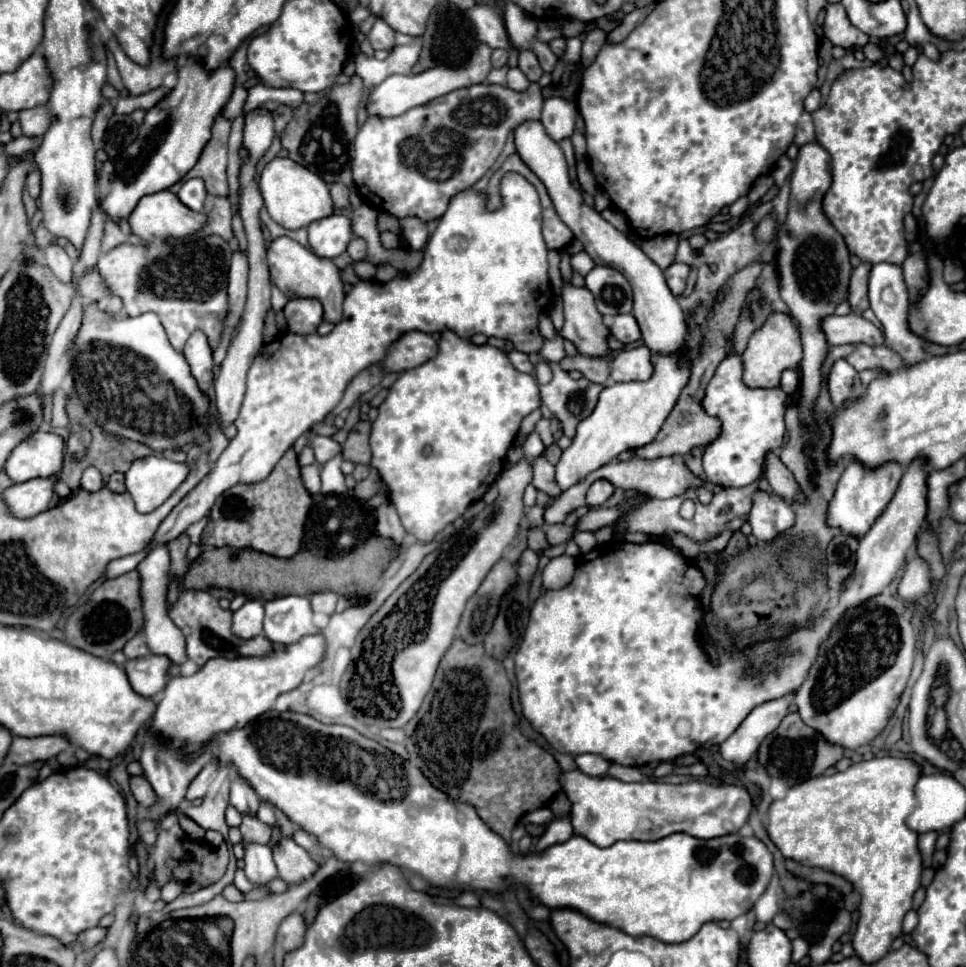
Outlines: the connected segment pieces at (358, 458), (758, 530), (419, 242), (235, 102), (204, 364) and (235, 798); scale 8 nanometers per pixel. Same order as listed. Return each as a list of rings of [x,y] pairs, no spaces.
[[[358,421],[354,429],[350,431],[348,439],[342,445],[342,455],[344,459],[352,463],[370,463],[370,445],[368,445],[368,435],[370,435],[370,421]]]
[[[756,491],[752,497],[748,523],[752,525],[752,535],[758,541],[770,543],[774,537],[794,525],[794,511],[792,505],[778,495],[766,495],[762,491]]]
[[[406,217],[400,221],[402,225],[402,237],[408,243],[410,249],[422,249],[428,239],[428,229],[426,223],[416,219],[416,217]]]
[[[236,87],[228,105],[220,111],[220,115],[224,115],[226,119],[236,119],[238,115],[242,115],[242,105],[246,101],[246,89],[244,87]]]
[[[200,331],[192,333],[192,337],[188,339],[184,347],[184,357],[190,365],[190,373],[196,379],[200,391],[206,393],[214,383],[214,367],[212,367],[212,349],[208,347],[208,341]]]
[[[234,775],[232,785],[230,785],[230,803],[240,811],[240,813],[250,813],[256,815],[258,809],[258,795],[252,791],[252,785],[246,779],[240,779],[240,775]]]

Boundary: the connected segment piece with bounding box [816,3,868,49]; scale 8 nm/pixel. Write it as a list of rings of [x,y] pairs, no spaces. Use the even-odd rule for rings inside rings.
[[[834,3],[826,7],[826,19],[822,27],[816,27],[818,37],[826,37],[832,45],[840,45],[844,49],[848,47],[864,47],[868,43],[868,35],[864,35],[860,29],[856,29],[842,3]]]

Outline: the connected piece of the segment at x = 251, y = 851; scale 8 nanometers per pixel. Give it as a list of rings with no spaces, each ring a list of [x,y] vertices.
[[[244,843],[244,873],[252,885],[266,885],[278,875],[272,849],[262,843]]]

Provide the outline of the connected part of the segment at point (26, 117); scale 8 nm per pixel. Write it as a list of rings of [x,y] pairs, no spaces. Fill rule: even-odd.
[[[46,105],[20,111],[20,125],[22,125],[24,135],[44,135],[50,123],[52,123],[52,115]]]

